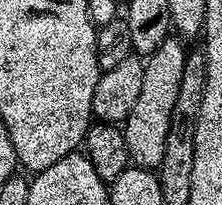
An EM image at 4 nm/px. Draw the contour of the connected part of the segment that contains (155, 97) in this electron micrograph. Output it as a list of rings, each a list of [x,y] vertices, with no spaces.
[[[168,38],[160,45],[160,49],[156,49],[145,60],[136,105],[132,105],[122,127],[124,141],[128,141],[130,162],[135,167],[157,169],[160,161],[164,161],[164,144],[168,141],[168,125],[172,117],[172,109],[176,105],[176,93],[180,93],[184,61],[188,54],[187,48],[184,49],[182,46],[184,43],[181,38]]]

